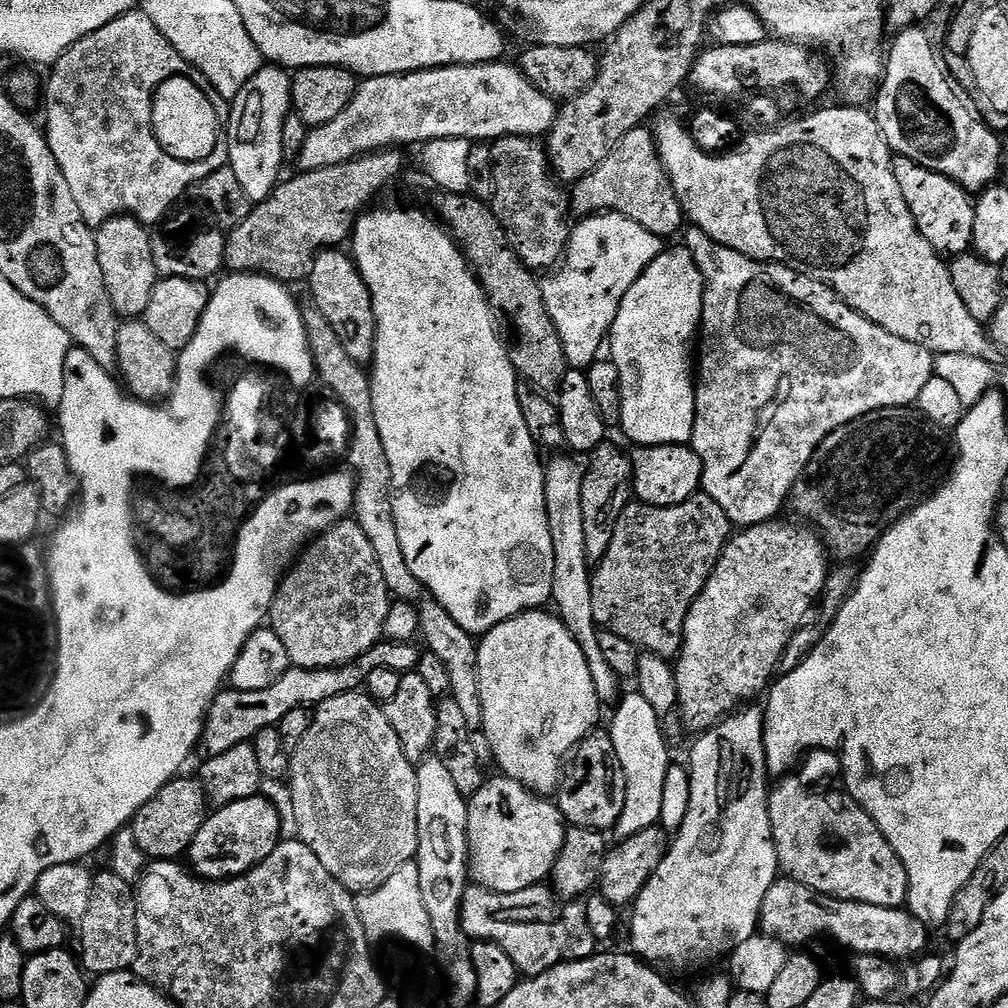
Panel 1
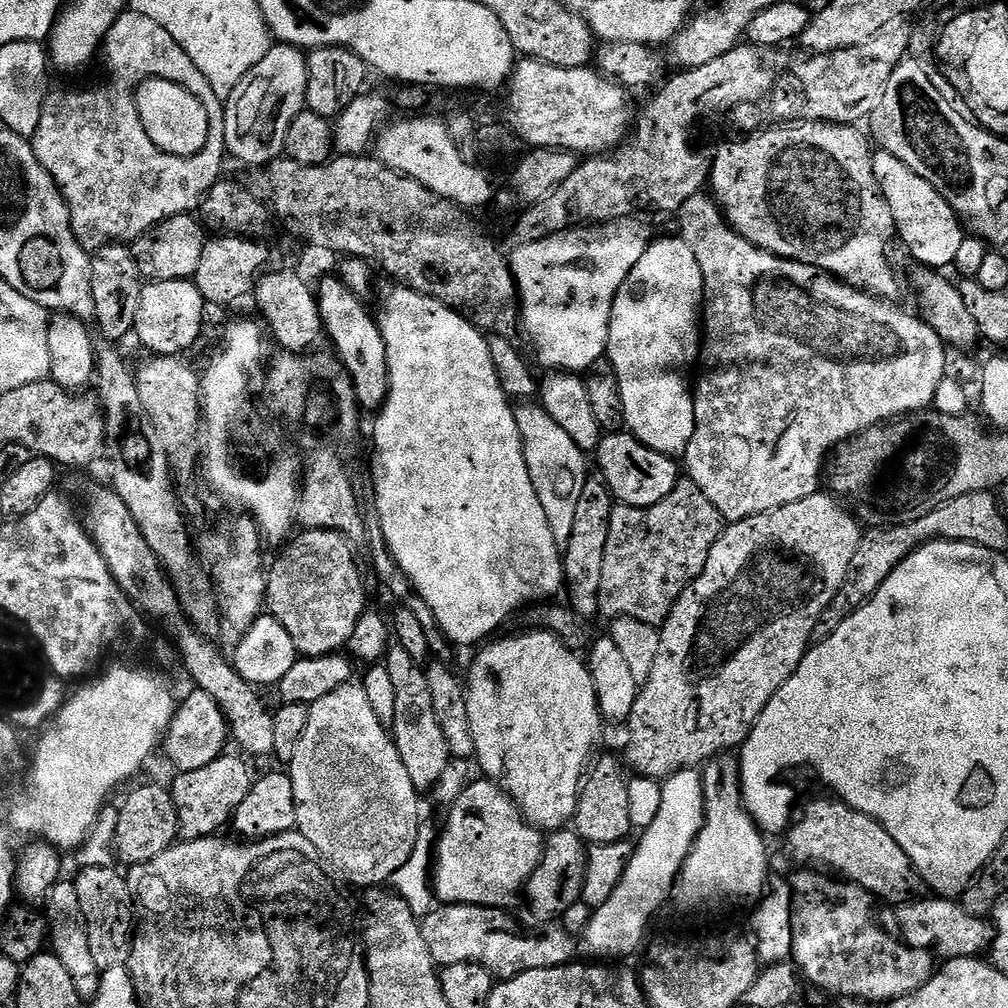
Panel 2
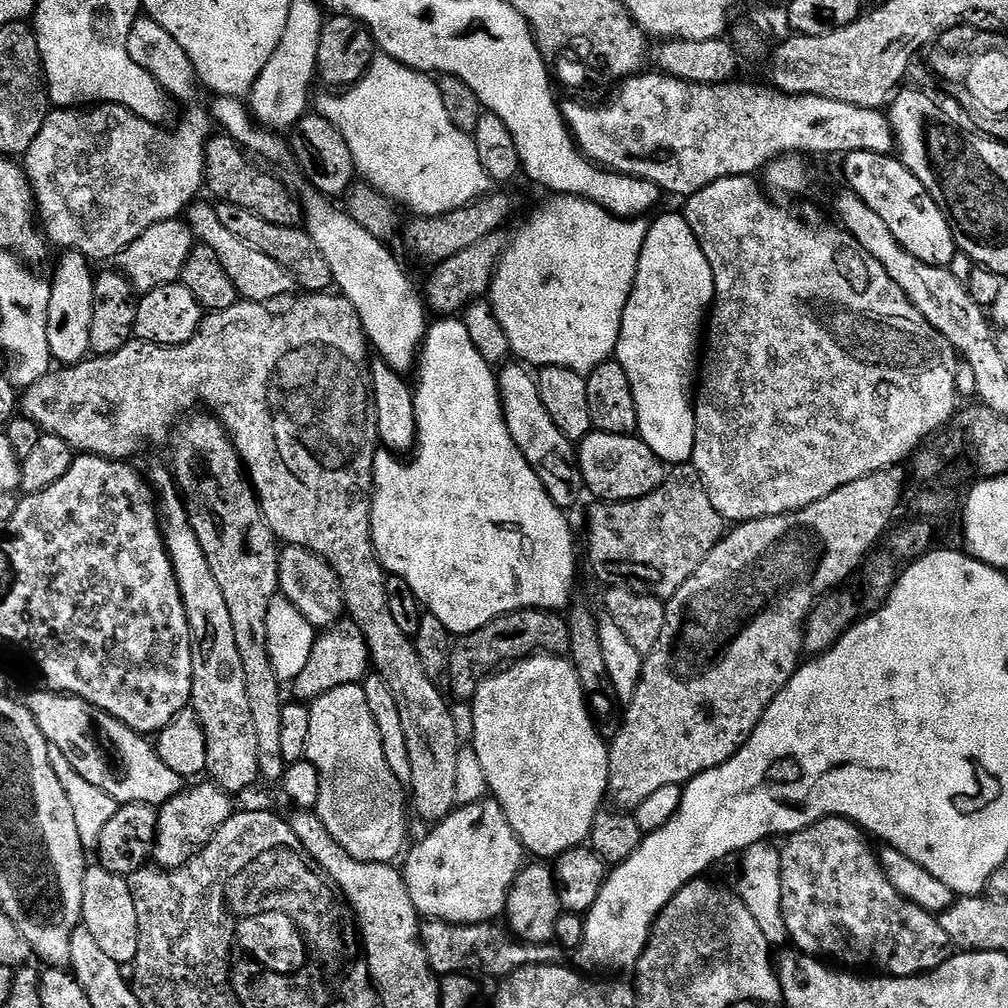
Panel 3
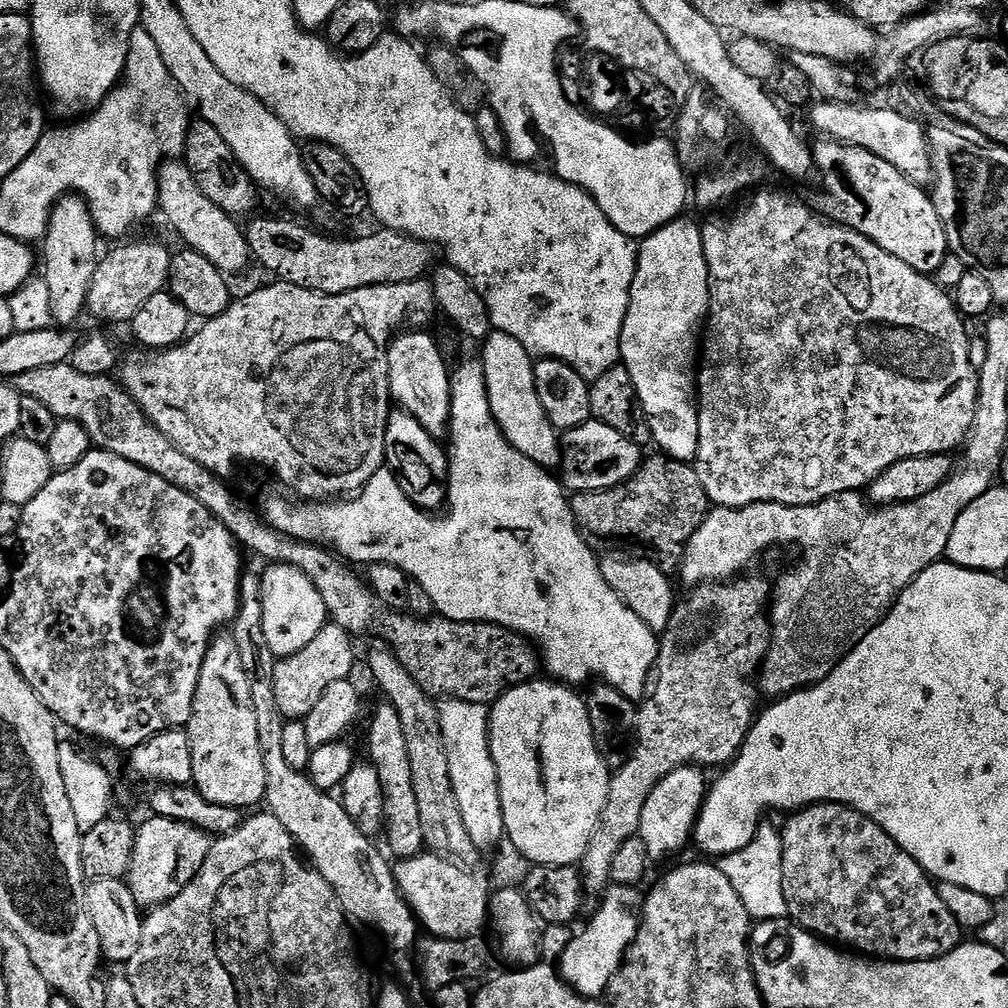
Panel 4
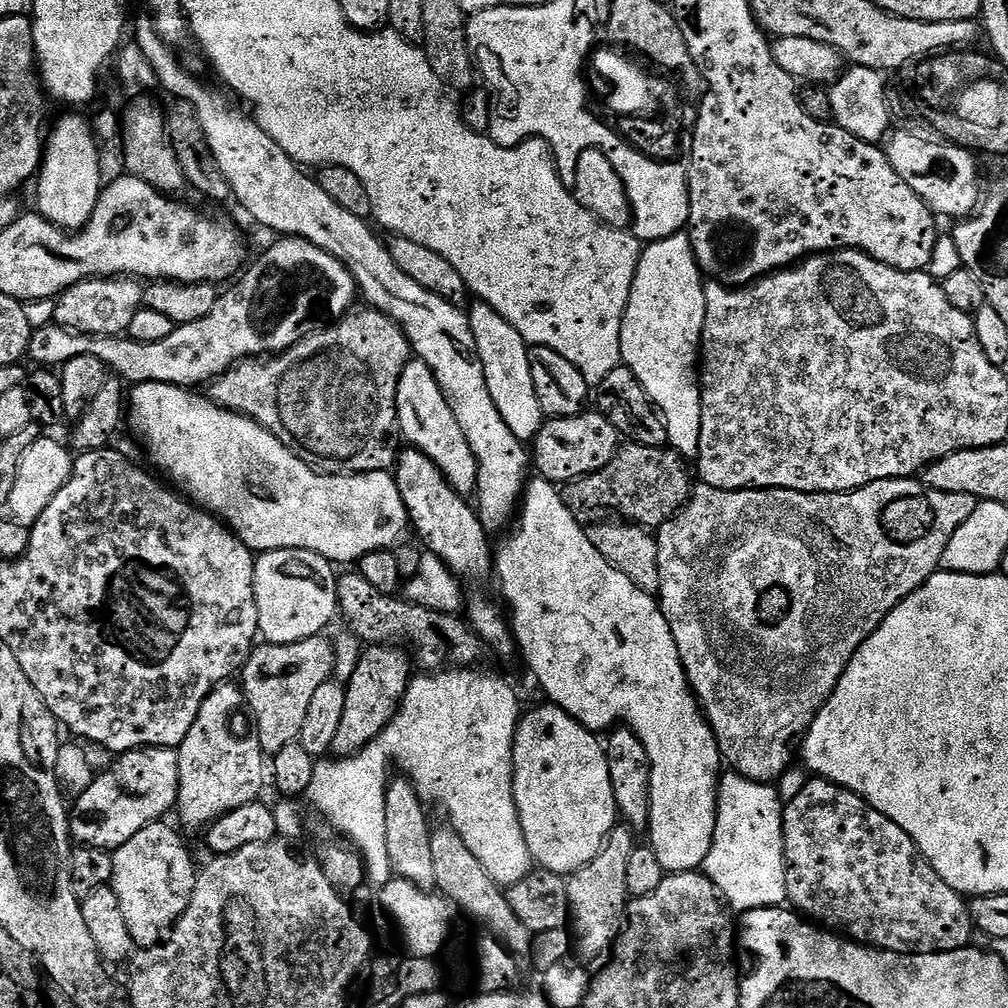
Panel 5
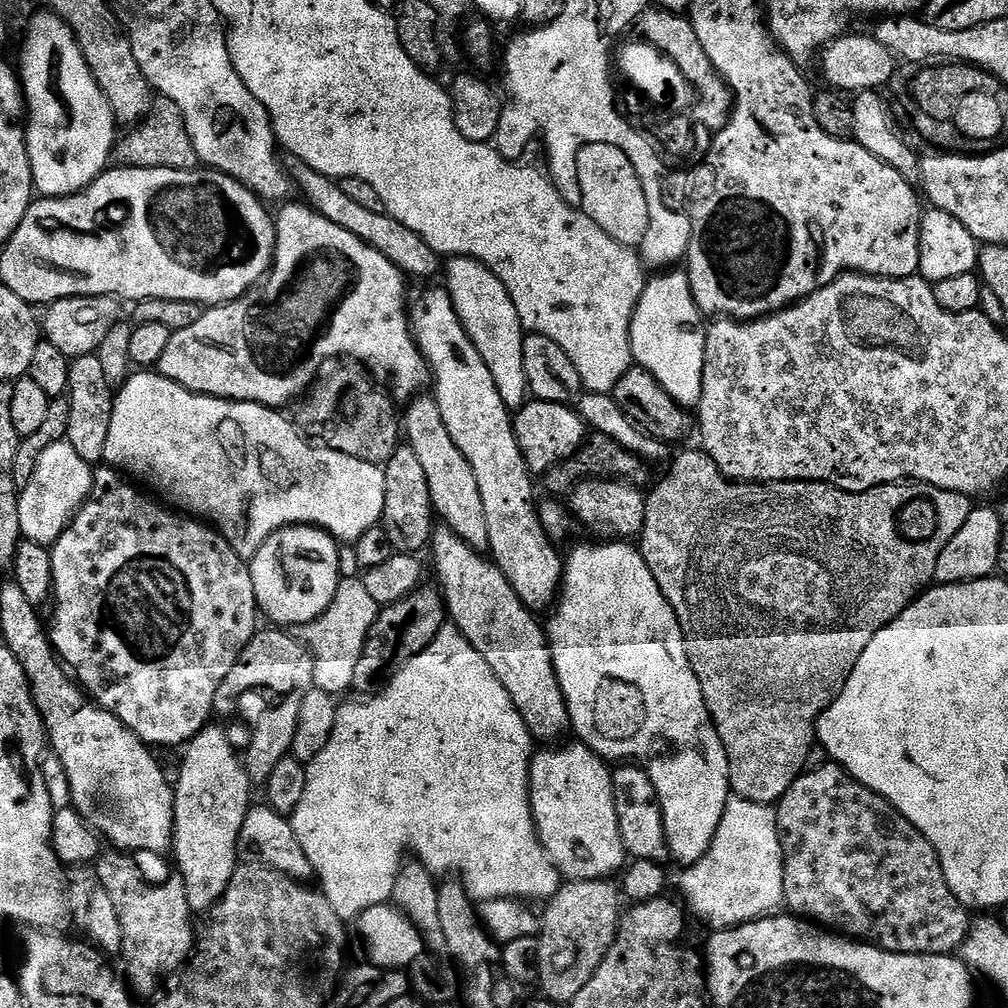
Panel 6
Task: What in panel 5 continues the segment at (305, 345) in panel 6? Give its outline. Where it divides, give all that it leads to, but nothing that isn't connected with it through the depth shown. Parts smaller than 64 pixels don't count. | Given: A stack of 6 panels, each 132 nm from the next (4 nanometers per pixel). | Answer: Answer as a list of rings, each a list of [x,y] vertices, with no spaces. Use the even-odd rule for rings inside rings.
[[[297,236],[273,240],[276,241],[261,254],[260,261],[248,273],[245,271],[239,277],[240,284],[233,283],[231,285],[233,288],[218,298],[214,310],[210,310],[206,318],[198,318],[198,322],[179,325],[170,334],[170,338],[162,338],[162,342],[138,342],[119,336],[87,336],[81,332],[72,332],[53,322],[45,328],[33,331],[27,359],[33,360],[33,365],[55,369],[70,362],[70,358],[93,356],[101,360],[119,379],[132,386],[146,382],[181,386],[204,383],[207,385],[217,376],[224,375],[245,360],[271,358],[288,348],[293,348],[297,342],[305,340],[311,332],[317,331],[316,316],[321,316],[324,322],[335,322],[353,311],[355,304],[352,303],[358,300],[358,285],[352,271],[341,260]]]

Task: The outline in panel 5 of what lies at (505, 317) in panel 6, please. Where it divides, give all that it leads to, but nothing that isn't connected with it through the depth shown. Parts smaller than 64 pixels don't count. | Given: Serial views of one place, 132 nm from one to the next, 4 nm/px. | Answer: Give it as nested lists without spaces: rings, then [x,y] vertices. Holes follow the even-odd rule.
[[[473,303],[468,310],[471,332],[486,373],[486,390],[502,414],[502,422],[510,426],[514,438],[525,442],[535,441],[546,419],[542,406],[538,406],[538,394],[534,394],[534,378],[530,376],[529,345],[518,330],[498,315],[489,304]]]

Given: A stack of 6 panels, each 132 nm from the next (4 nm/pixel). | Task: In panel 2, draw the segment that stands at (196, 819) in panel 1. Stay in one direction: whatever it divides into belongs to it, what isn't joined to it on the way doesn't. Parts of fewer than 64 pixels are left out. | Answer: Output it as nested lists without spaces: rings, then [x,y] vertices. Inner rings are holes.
[[[144,784],[141,788],[134,789],[125,798],[124,805],[120,804],[118,809],[118,828],[113,842],[116,859],[121,865],[145,864],[158,858],[158,854],[177,843],[180,836],[180,819],[172,793],[165,785],[163,788],[160,784]]]

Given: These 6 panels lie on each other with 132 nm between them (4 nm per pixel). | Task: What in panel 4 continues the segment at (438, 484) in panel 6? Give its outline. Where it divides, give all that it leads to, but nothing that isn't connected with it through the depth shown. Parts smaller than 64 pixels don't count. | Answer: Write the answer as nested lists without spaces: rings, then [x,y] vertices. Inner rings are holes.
[[[408,330],[397,335],[388,346],[390,362],[390,390],[392,399],[403,411],[408,412],[432,436],[449,435],[452,418],[452,378],[450,364],[444,361],[436,340],[424,330]]]

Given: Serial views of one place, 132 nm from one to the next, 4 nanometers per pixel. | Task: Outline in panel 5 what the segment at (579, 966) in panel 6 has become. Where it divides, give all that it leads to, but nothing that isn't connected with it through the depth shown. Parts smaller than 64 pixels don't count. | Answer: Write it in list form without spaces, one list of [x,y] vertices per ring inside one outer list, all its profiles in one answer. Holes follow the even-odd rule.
[[[617,826],[608,835],[604,849],[589,864],[567,877],[568,910],[574,929],[574,948],[588,960],[607,957],[626,923],[629,894],[626,890],[626,870],[630,854],[638,847],[637,837],[631,828]]]

